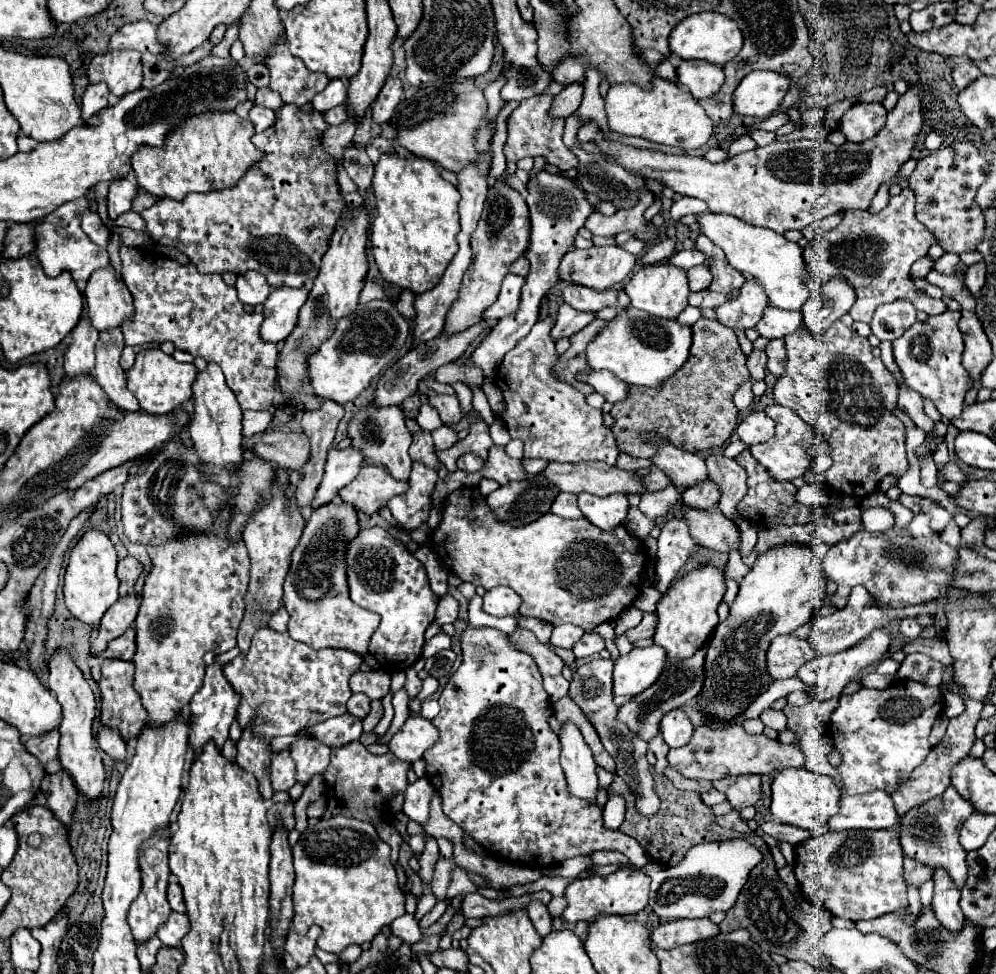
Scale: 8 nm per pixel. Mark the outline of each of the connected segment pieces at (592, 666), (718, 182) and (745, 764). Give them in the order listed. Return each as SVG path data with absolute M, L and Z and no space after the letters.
M594 659L582 667L578 667L572 675L570 681L570 697L574 699L574 703L580 705L580 709L588 715L588 719L592 721L592 725L596 727L602 745L606 747L606 751L612 755L612 759L616 761L616 775L620 775L630 791L636 797L636 811L644 817L650 817L658 811L660 807L660 799L654 791L654 777L652 777L652 769L646 761L646 751L648 751L648 743L644 743L638 735L634 735L626 725L616 721L616 713L618 707L612 703L612 667L614 661L612 659Z
M908 87L888 113L884 129L864 143L844 143L834 147L828 141L798 139L790 143L774 141L766 147L734 155L722 163L708 163L692 155L664 155L660 151L620 145L606 139L600 131L594 139L606 155L612 155L628 171L638 171L642 177L654 177L674 191L696 197L708 203L708 211L736 215L744 223L768 227L776 233L790 229L802 231L806 225L824 217L868 209L882 181L898 173L900 165L910 159L914 137L922 129L922 91Z
M734 723L724 729L710 729L710 727L696 727L692 739L680 747L670 749L668 765L684 777L690 779L706 779L716 781L726 775L742 775L742 773L758 773L768 775L776 769L784 767L804 767L806 757L796 745L782 745L780 741L770 741L764 735L748 735L740 723Z

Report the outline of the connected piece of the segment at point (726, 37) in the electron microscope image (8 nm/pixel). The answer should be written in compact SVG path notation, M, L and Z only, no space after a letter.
M696 13L682 19L668 37L670 51L682 59L704 59L714 65L724 65L734 59L742 47L742 33L738 25L720 13Z

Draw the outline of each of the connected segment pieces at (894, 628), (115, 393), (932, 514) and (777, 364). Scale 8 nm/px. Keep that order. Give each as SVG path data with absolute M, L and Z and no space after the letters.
M854 587L848 599L848 605L844 609L838 609L834 615L830 617L814 617L812 619L812 631L808 635L812 647L818 653L830 655L830 653L840 653L846 651L848 647L854 647L856 643L862 643L864 639L868 639L868 635L876 629L886 629L890 639L896 641L900 639L900 621L898 619L890 619L890 611L894 607L876 607L876 603L872 603L872 595L868 595L868 591L864 591L864 587Z
M108 329L100 333L96 343L96 381L106 391L110 403L122 411L140 411L136 397L126 387L126 377L118 365L124 349L124 339L120 329Z
M926 499L926 501L922 503L922 511L930 517L930 527L932 527L934 531L938 531L938 533L942 533L944 527L954 519L954 513L946 511L944 507L938 507L938 505L936 505L934 501L930 501L930 499Z
M774 339L768 343L766 347L766 355L768 355L768 365L766 369L780 379L780 375L784 373L784 363L786 363L786 349L784 349L784 339Z

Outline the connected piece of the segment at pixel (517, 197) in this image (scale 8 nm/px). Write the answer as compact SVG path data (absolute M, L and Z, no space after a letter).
M502 185L490 187L480 223L472 233L472 253L474 253L472 265L464 273L460 295L446 315L444 333L464 331L480 321L482 311L496 301L502 281L510 273L510 265L528 249L528 231L530 231L528 205L524 203L524 197L512 187Z

